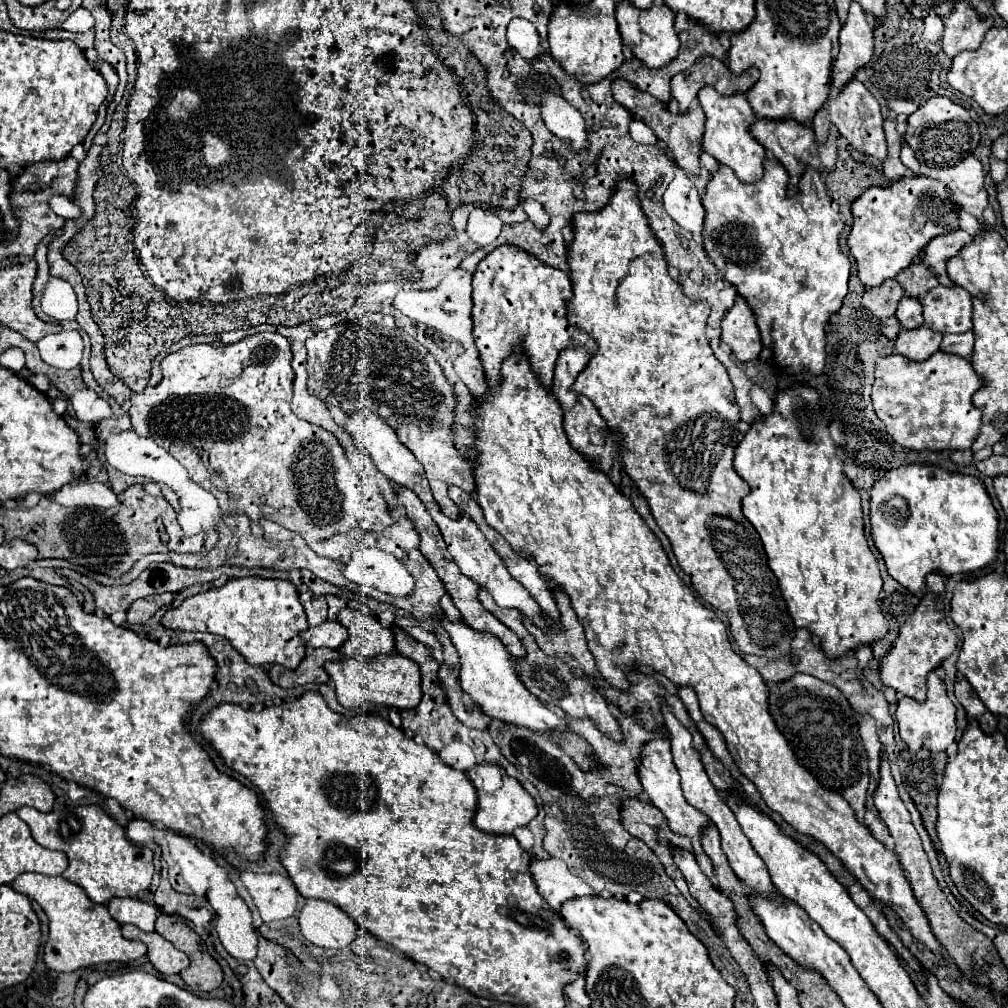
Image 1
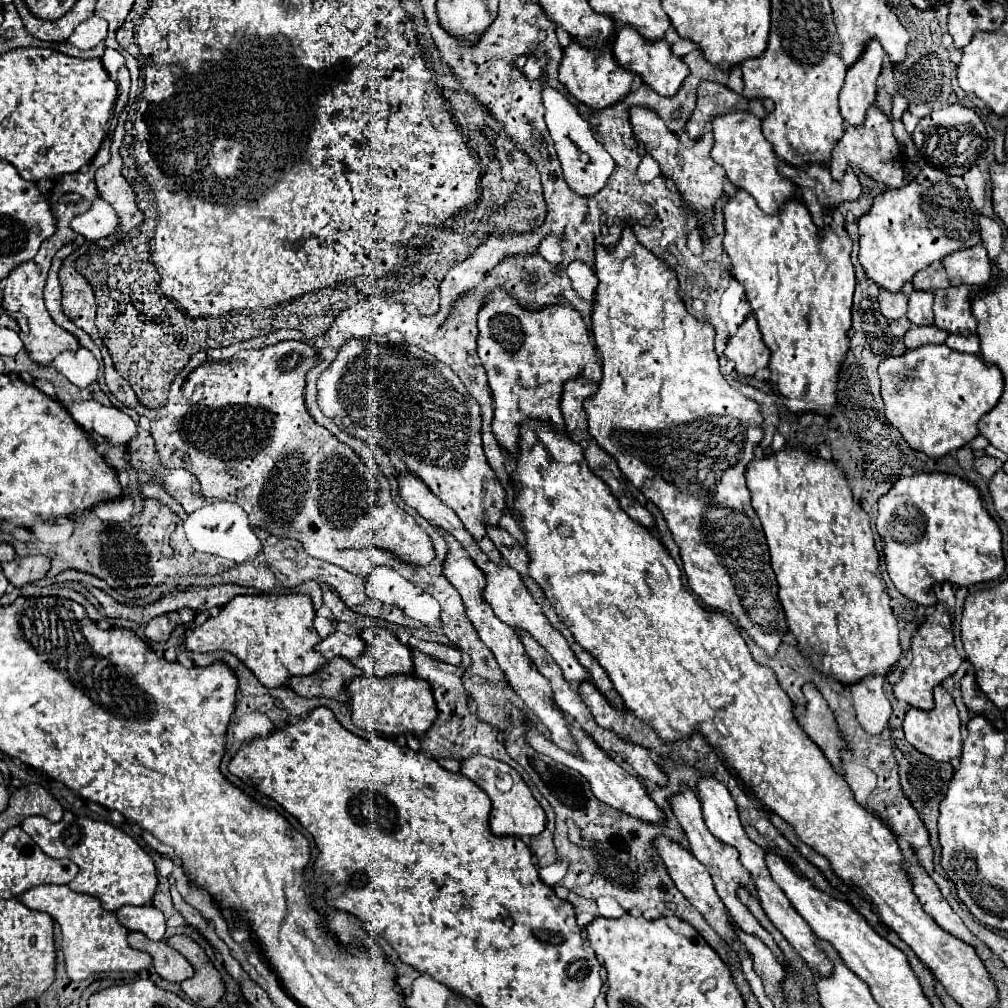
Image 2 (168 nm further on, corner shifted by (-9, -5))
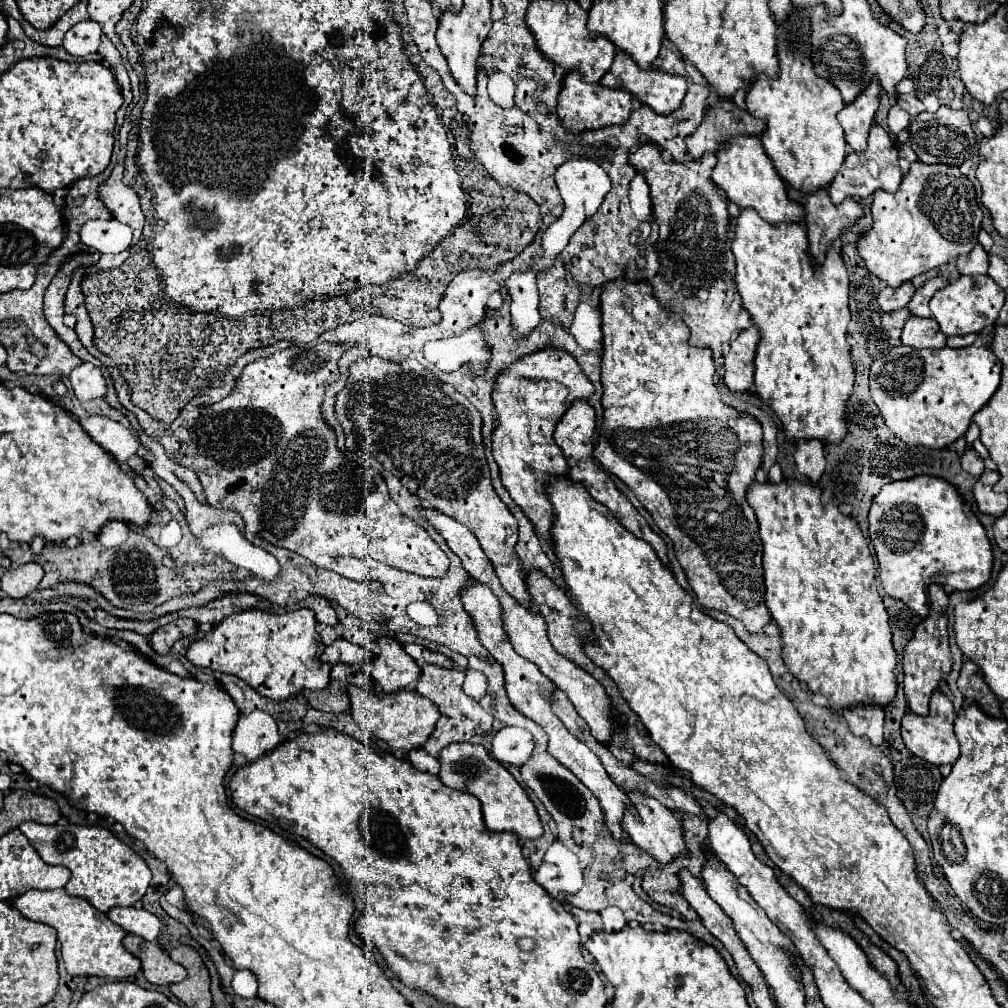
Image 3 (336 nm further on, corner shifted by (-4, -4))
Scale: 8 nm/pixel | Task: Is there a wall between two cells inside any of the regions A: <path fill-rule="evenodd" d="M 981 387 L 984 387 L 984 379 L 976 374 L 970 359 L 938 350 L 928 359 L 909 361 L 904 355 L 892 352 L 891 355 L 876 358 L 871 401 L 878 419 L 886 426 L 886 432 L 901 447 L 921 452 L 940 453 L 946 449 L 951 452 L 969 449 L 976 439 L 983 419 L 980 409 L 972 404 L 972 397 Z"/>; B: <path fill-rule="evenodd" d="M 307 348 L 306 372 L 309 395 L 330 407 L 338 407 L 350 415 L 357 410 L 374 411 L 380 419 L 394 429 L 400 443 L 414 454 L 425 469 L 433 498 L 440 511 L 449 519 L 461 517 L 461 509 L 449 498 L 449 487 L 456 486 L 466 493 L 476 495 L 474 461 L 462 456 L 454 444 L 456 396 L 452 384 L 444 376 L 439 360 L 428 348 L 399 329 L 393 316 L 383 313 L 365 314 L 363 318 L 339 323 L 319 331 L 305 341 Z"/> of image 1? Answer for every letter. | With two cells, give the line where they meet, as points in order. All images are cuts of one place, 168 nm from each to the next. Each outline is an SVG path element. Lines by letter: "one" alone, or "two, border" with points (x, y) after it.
A: one
B: one

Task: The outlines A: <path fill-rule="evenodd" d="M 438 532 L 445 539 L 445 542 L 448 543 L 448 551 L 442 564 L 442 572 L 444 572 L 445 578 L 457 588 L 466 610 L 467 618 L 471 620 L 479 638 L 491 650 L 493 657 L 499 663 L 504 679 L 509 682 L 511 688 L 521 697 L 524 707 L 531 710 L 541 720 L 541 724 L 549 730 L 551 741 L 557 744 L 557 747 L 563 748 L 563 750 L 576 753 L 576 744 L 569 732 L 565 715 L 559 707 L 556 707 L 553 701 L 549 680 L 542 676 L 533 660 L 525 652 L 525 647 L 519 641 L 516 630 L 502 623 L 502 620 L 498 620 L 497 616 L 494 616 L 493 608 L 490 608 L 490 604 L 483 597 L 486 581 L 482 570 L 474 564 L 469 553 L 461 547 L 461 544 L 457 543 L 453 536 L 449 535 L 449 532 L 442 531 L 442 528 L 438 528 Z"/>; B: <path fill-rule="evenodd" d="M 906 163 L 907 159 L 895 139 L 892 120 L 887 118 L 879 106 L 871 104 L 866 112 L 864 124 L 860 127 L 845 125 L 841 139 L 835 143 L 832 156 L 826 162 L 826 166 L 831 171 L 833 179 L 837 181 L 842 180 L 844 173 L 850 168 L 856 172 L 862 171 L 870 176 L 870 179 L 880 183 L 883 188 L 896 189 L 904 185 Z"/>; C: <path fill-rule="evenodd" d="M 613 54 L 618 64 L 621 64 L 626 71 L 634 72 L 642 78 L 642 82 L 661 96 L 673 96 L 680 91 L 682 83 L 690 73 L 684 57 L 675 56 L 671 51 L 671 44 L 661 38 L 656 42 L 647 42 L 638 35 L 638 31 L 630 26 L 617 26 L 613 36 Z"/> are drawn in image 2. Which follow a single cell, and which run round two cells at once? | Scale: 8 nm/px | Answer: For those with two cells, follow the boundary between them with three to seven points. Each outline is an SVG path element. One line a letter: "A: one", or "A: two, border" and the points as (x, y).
A: one
B: one
C: one

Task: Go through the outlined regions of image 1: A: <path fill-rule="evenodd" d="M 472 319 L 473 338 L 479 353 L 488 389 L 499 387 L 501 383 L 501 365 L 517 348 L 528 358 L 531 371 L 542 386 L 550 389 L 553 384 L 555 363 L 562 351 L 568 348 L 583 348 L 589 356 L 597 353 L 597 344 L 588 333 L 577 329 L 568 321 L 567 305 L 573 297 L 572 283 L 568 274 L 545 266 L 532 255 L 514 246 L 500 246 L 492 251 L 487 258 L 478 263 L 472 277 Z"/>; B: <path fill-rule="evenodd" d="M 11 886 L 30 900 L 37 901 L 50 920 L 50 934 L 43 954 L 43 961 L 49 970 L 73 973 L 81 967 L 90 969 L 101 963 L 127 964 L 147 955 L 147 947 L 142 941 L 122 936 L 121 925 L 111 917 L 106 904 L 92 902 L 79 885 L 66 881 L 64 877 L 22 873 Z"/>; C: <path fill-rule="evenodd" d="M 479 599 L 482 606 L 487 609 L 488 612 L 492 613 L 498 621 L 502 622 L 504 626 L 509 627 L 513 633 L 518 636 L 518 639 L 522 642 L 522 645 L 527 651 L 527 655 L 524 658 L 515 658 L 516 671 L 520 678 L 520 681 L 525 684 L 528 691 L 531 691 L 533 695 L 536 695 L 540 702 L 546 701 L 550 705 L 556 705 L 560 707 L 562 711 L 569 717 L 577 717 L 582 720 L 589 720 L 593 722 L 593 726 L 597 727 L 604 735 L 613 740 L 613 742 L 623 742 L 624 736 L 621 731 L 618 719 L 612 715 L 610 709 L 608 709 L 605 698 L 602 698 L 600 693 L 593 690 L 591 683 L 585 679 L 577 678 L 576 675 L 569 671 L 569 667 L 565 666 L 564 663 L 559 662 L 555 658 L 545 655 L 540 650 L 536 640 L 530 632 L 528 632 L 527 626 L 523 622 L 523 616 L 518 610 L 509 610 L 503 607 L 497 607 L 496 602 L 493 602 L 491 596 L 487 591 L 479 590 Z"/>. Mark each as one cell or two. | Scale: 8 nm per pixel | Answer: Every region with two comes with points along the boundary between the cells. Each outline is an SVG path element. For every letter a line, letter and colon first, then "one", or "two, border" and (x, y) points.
A: one
B: one
C: one

